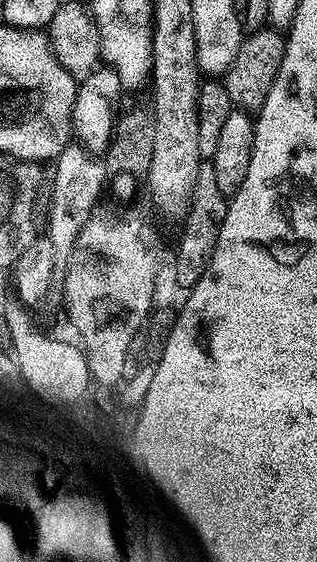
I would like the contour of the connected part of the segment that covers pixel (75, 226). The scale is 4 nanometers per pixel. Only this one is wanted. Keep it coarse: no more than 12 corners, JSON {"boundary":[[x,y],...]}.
{"boundary":[[68,145],[54,167],[50,235],[70,253],[108,172],[81,146]]}

